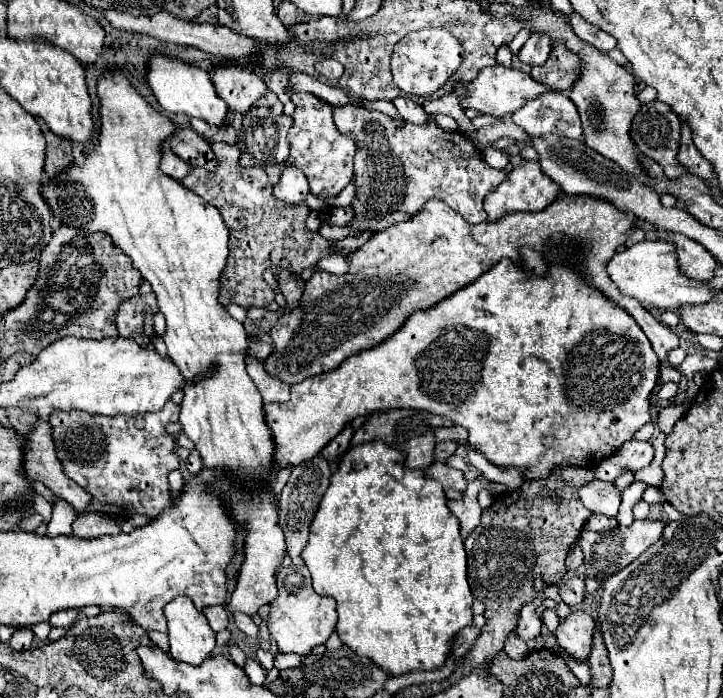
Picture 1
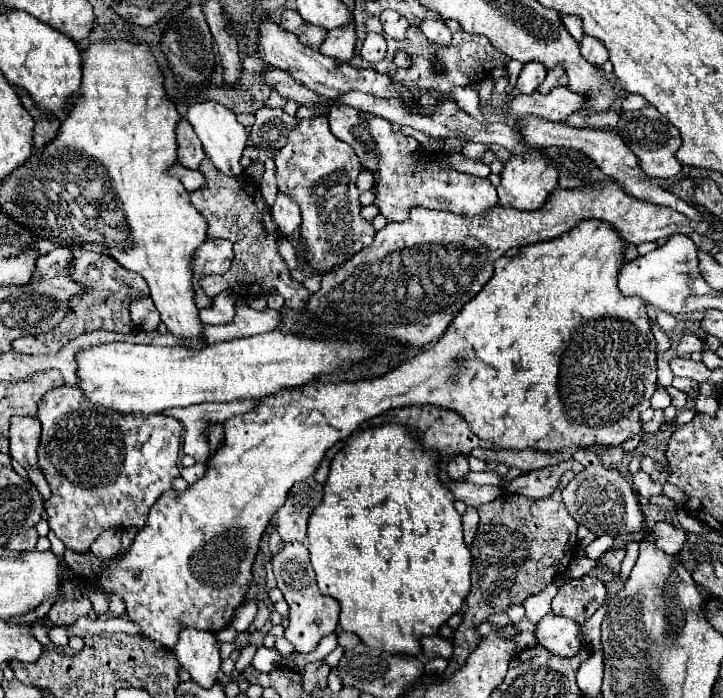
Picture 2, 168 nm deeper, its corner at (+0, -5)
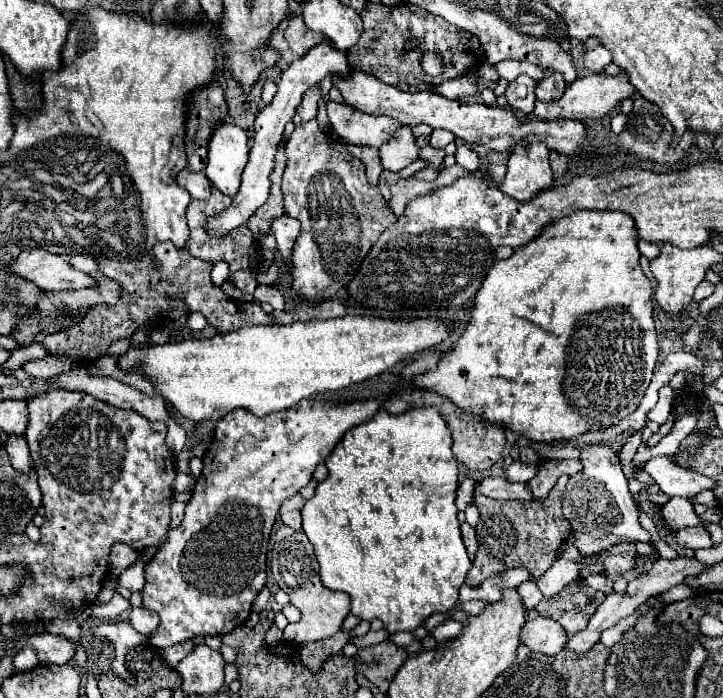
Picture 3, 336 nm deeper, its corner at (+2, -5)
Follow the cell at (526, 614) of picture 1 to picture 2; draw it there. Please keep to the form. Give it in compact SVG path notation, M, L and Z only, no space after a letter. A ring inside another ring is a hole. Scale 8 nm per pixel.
M552 582L548 584L540 594L530 596L524 600L524 608L526 608L526 616L530 618L532 624L538 624L538 620L542 620L542 616L546 616L550 612L550 602L558 592L558 584Z

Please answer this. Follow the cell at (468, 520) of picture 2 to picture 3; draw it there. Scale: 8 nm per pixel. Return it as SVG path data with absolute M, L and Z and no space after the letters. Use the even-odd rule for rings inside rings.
M464 522L461 524L461 533L462 538L464 538L464 544L466 544L466 550L468 550L468 554L470 554L470 558L474 556L474 552L476 552L476 531L475 528L472 528L468 522Z

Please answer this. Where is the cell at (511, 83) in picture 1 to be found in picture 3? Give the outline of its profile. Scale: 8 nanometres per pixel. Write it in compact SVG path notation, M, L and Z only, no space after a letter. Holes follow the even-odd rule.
M590 74L590 76L582 76L576 78L574 82L570 82L564 90L564 94L558 100L552 102L540 102L536 100L536 108L534 108L534 116L540 120L588 120L588 118L602 118L606 116L618 102L622 102L624 98L630 98L634 94L634 86L628 82L628 76L618 74L618 76L608 76L608 74Z

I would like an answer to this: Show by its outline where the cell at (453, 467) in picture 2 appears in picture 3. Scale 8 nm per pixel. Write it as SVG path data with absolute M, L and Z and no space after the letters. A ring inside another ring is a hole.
M464 478L458 484L458 490L456 490L456 506L458 506L458 510L464 510L472 502L474 486L476 486L476 480L474 478Z

